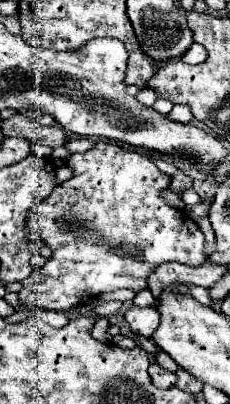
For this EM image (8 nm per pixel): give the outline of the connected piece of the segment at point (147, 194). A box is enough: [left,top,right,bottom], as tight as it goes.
[21,142,207,312]

